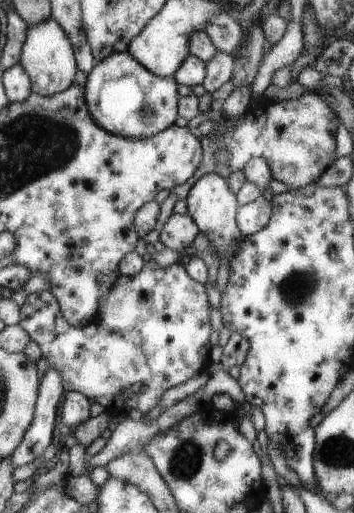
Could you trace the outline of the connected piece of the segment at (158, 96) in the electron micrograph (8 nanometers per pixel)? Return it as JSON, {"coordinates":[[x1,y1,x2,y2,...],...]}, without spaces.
{"coordinates":[[126,50,97,61,87,75,84,99,96,124,107,132,129,138,145,138,164,131,177,118,177,94,172,77,150,73]]}

